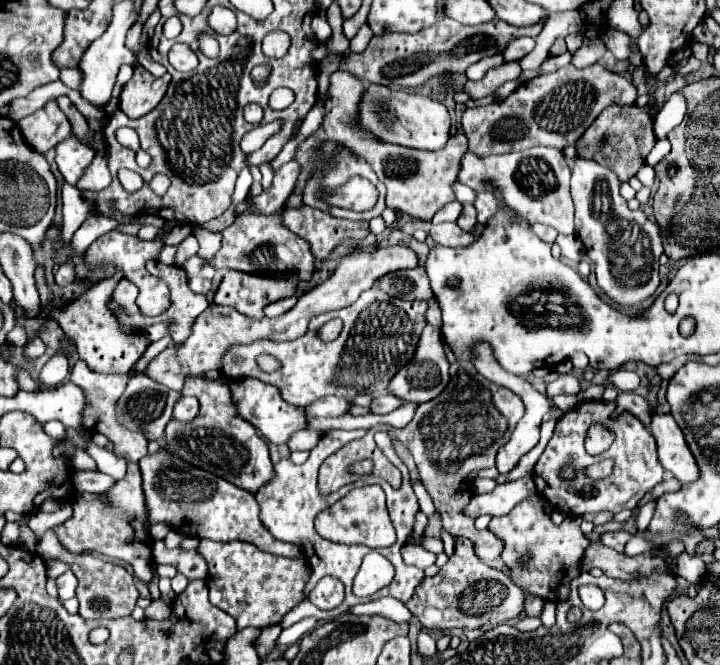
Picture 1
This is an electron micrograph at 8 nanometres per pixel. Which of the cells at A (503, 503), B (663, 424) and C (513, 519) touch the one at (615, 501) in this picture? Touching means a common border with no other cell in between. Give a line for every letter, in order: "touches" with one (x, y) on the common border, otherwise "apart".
A: touches (534, 484)
B: touches (656, 450)
C: touches (574, 515)

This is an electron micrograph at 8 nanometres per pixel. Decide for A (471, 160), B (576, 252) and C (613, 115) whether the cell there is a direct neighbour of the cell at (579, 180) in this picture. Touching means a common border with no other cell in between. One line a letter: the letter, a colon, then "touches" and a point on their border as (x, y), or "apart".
A: touches (571, 198)
B: touches (581, 243)
C: touches (603, 165)

